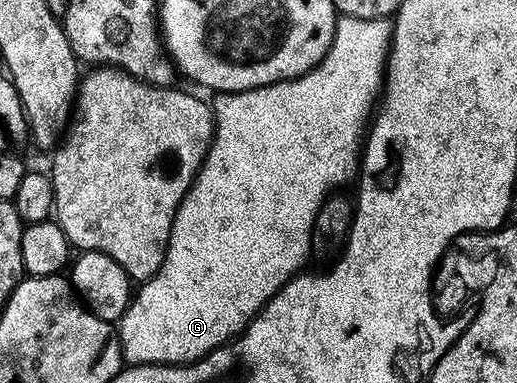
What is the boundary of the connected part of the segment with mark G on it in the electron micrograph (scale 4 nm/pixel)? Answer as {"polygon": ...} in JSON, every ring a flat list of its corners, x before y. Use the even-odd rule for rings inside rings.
{"polygon":[[341,16,337,19,335,37,327,56,313,70,308,70,298,78,288,78,285,82,276,82,270,86,260,86,250,90,241,90,238,94,218,93,212,99,213,108,213,142,205,157,205,163,195,176,185,199,177,205,175,220,169,237,169,247,165,253,163,264,156,274,146,282,140,283,141,290,132,295,129,306,119,321,119,337,124,361,129,364,188,364,196,362,217,350,225,343,233,341,260,310,265,309,269,299,289,283,290,278,302,269,301,266,310,257,312,244,312,228,316,214,322,202,332,195,344,182,352,183,359,170,361,151,367,137,367,127,375,113,379,95,383,90,389,44,393,40,393,23,389,18,350,18]]}

